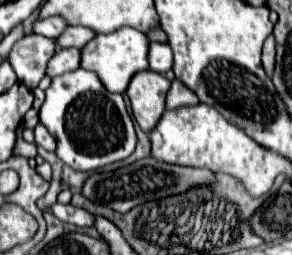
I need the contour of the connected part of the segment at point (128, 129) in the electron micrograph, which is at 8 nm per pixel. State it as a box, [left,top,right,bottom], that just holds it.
[39,70,137,172]

